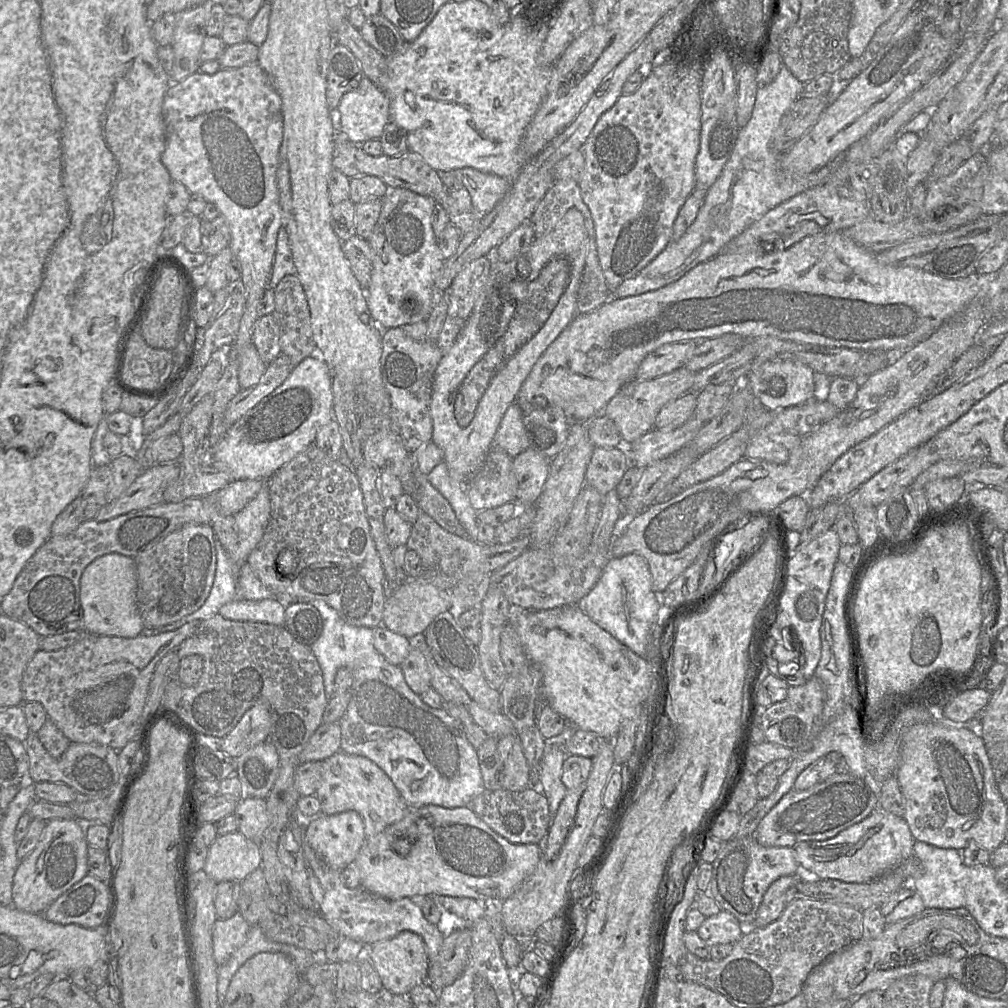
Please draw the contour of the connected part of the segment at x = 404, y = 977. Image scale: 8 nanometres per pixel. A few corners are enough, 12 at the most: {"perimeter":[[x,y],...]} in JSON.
{"perimeter":[[404,931],[367,947],[383,989],[408,996],[427,982],[422,938]]}

